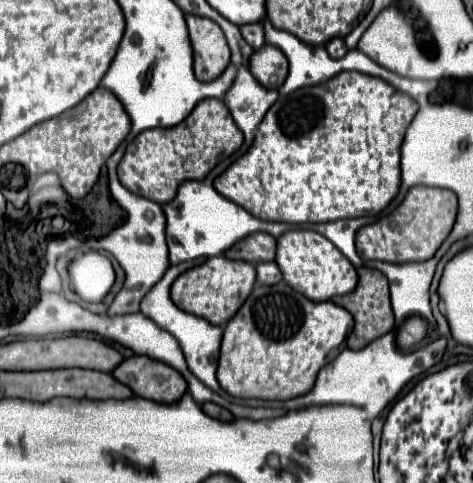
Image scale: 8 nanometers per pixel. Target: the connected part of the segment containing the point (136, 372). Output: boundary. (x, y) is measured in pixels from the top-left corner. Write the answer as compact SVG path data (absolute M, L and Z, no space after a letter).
M130 357L112 375L138 397L156 403L176 403L188 389L186 379L176 369L150 357Z

